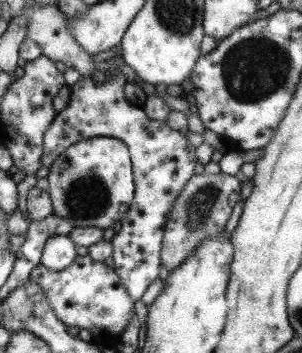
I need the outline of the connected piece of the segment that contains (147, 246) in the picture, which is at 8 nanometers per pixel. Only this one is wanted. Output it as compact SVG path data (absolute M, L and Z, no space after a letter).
M111 71L111 76L87 78L87 86L79 88L75 83L68 87L68 103L65 114L63 110L56 113L55 118L42 140L42 155L40 166L42 173L51 167L52 161L59 156L69 145L75 144L80 139L87 140L93 137L109 137L121 140L127 147L130 156L130 165L133 179L133 196L125 217L112 226L114 235L110 240L112 245L113 270L123 289L133 301L139 301L145 289L158 278L160 264L160 247L162 244L163 224L168 216L173 200L179 196L183 185L193 176L193 167L197 164L195 147L193 147L184 134L173 131L165 125L165 121L151 120L141 109L125 99L123 86L127 82L126 76L119 71Z

